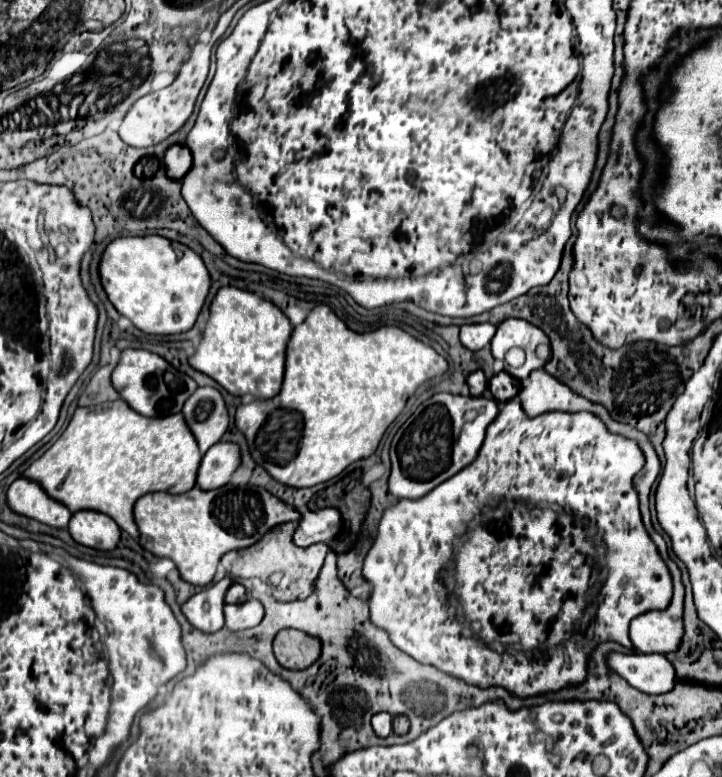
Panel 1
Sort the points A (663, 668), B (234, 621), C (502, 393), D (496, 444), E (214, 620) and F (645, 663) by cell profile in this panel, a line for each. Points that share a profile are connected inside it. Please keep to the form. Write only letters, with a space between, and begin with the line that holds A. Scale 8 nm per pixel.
A F
B
C
D
E

